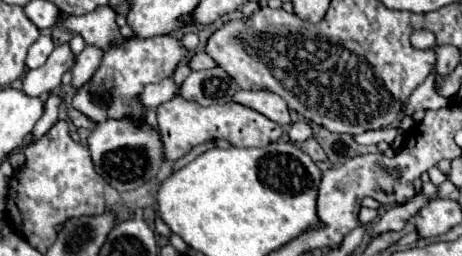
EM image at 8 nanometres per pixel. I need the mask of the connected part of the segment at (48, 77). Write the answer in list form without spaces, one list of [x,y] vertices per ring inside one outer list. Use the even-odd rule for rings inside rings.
[[[68,43],[58,45],[42,67],[32,69],[24,75],[22,91],[32,97],[46,97],[54,87],[60,85],[62,75],[72,65],[74,65],[74,53],[72,53],[70,45]]]

